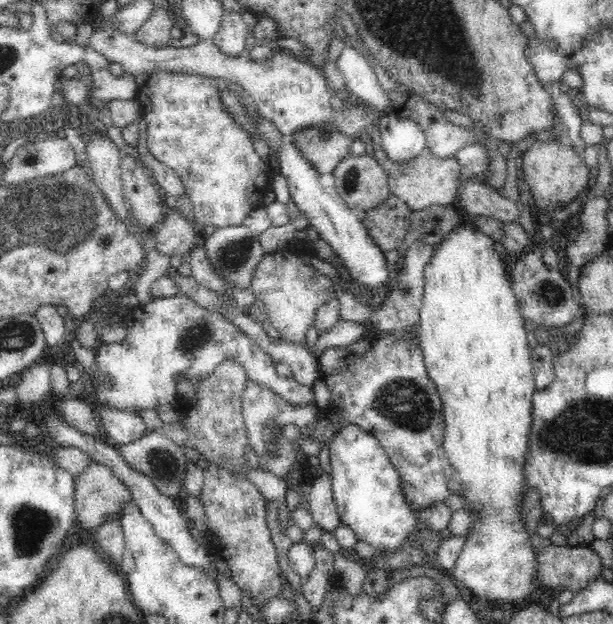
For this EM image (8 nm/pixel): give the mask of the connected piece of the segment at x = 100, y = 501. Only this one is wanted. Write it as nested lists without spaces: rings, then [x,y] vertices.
[[[96,461],[89,463],[74,477],[74,488],[76,488],[76,493],[73,494],[73,507],[78,518],[78,525],[92,533],[106,523],[121,521],[123,505],[131,504],[134,501],[131,491],[128,491],[114,477],[113,471]]]

